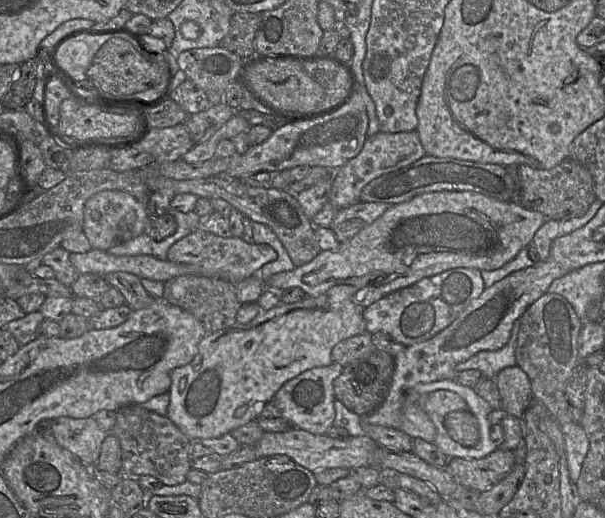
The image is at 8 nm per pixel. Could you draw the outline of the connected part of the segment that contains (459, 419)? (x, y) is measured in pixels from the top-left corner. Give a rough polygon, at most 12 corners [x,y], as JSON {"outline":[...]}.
{"outline":[[467,410],[444,418],[448,435],[460,445],[480,443],[480,426]]}

